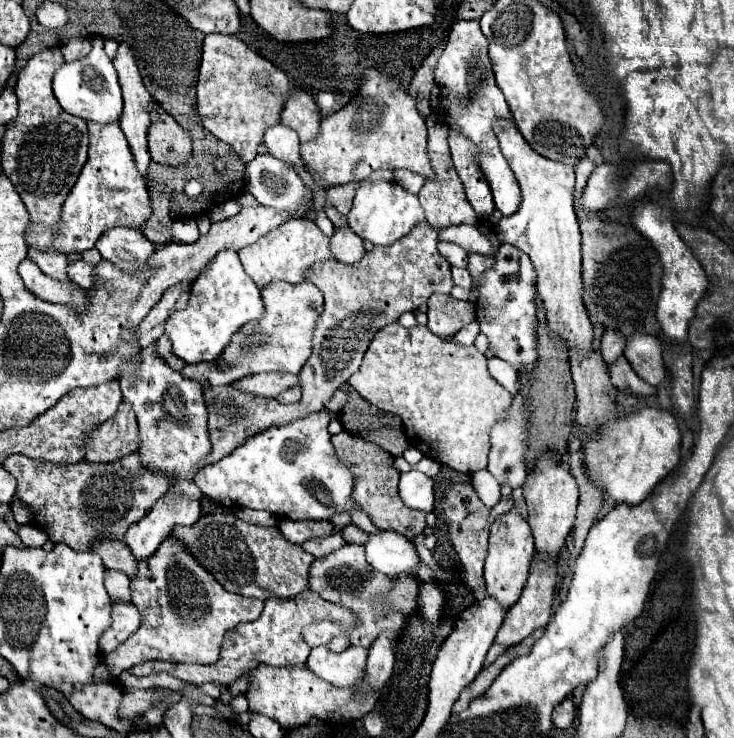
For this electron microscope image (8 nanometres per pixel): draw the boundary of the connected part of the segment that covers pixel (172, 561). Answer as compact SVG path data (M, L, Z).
M166 537L156 553L144 561L138 563L138 575L130 581L130 593L132 593L132 603L138 607L142 621L136 633L132 633L116 651L104 655L104 661L98 665L100 669L94 671L94 677L100 679L112 679L118 677L122 671L150 661L150 659L160 659L160 661L172 661L172 663L216 663L218 653L220 653L220 643L226 633L226 629L236 627L238 623L244 621L254 621L260 617L264 603L260 599L248 599L236 593L228 593L194 557L192 553L184 547L182 541L176 537Z

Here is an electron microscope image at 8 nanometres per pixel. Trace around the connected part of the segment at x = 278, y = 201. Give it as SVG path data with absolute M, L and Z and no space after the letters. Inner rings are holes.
M268 153L258 155L248 163L246 181L258 203L280 211L298 209L308 195L308 187L300 175L290 165Z

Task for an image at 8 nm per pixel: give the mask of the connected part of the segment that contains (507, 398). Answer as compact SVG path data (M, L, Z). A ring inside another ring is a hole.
M398 321L386 325L374 335L358 373L352 375L348 383L380 411L398 415L406 425L406 437L426 457L436 459L438 463L444 463L460 473L476 473L480 469L486 469L490 429L512 403L512 395L500 387L486 371L486 355L482 355L474 345L462 347L456 345L456 341L436 337L424 325L406 329Z

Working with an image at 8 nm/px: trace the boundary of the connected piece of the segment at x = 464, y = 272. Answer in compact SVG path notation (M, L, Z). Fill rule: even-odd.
M450 267L452 271L452 281L454 285L460 285L460 287L472 287L472 279L470 279L470 273L468 269L460 269L460 267Z

